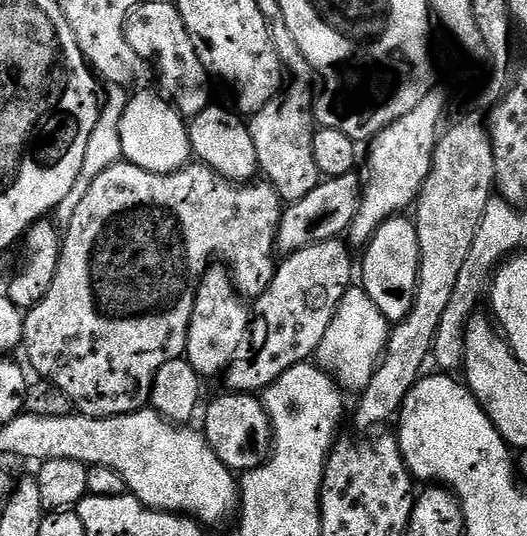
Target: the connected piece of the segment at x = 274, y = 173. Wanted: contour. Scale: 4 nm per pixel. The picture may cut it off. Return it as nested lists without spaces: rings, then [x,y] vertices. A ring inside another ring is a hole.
[[[311,80],[292,81],[289,85],[287,82],[283,91],[277,93],[268,104],[250,117],[259,172],[268,176],[265,177],[267,184],[275,187],[276,194],[284,203],[302,199],[310,191],[314,191],[314,187],[322,180],[318,163],[314,163],[314,147],[312,146],[312,140],[318,128],[314,116],[314,105],[310,100],[312,92]]]

